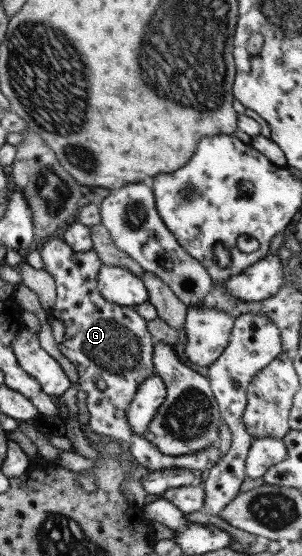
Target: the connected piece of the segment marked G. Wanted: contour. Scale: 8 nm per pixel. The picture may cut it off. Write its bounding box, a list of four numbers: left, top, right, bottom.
[37,238,223,473]

